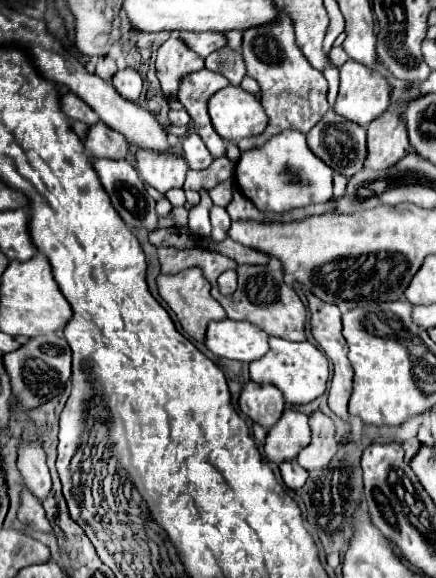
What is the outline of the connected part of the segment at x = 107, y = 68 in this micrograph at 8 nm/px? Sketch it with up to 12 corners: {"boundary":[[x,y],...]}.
{"boundary":[[111,56],[99,58],[97,74],[105,82],[117,72]]}

